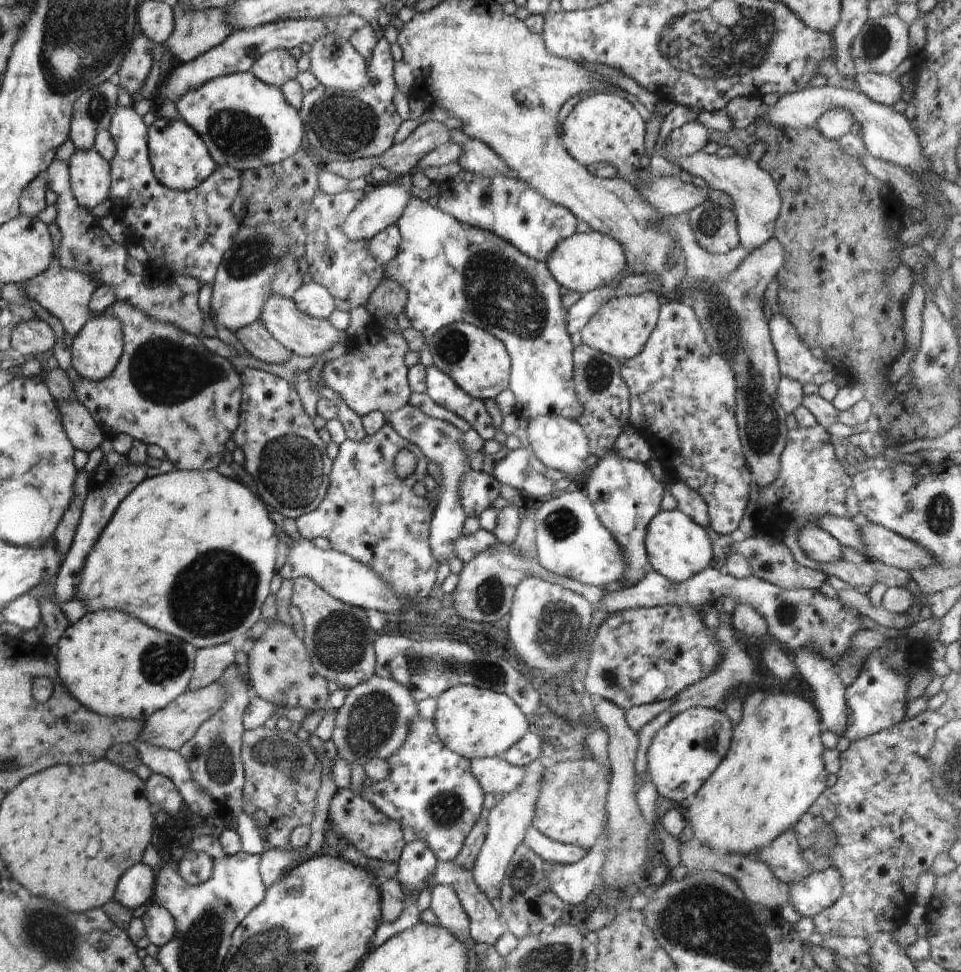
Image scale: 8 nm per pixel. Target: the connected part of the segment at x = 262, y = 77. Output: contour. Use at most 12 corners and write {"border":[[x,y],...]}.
{"border":[[270,50],[251,74],[282,88],[298,77],[297,61],[286,50]]}

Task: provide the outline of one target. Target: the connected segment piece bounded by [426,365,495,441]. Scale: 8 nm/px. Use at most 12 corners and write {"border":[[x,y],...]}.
{"border":[[436,366],[426,394],[464,419],[484,441],[495,436],[485,402]]}

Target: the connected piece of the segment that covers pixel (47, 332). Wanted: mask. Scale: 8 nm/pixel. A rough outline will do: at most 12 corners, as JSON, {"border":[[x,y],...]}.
{"border":[[39,318],[16,324],[11,350],[19,359],[53,351],[56,336]]}

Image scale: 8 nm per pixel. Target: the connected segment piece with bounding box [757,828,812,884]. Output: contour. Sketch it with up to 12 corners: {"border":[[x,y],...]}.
{"border":[[793,828],[757,854],[786,884],[812,873]]}

